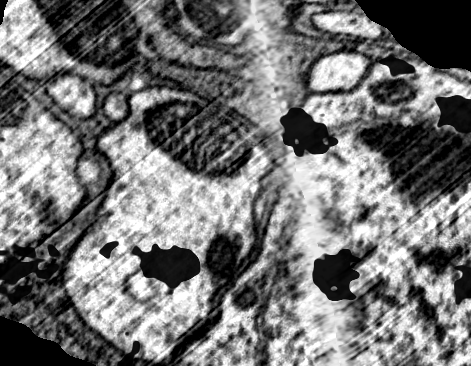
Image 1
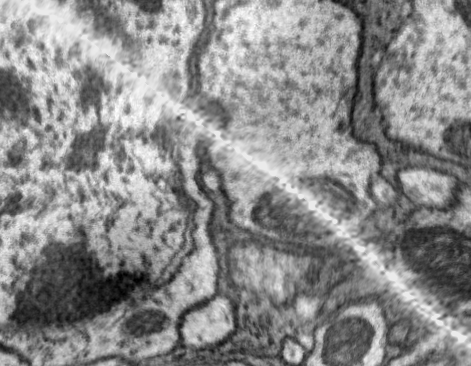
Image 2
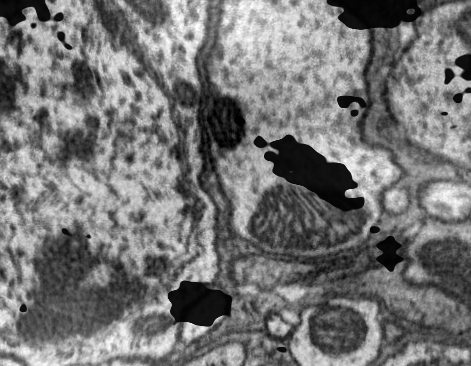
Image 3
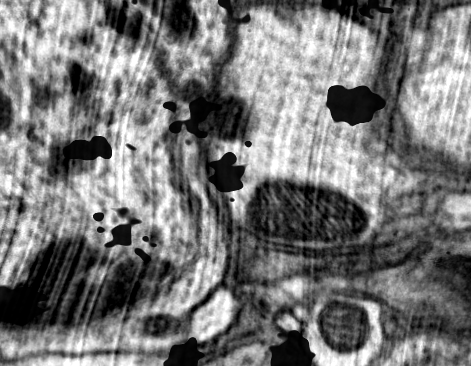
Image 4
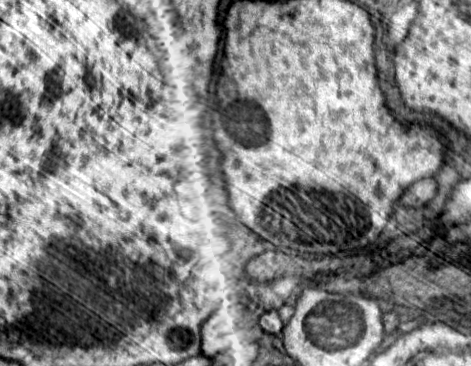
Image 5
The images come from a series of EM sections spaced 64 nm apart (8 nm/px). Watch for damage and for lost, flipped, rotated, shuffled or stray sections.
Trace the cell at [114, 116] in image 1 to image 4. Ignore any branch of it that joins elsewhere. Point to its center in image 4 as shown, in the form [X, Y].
[409, 205]

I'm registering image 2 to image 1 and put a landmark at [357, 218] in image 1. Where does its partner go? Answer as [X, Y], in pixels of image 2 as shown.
[106, 208]

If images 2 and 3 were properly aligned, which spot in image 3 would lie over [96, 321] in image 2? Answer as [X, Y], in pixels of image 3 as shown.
[101, 326]

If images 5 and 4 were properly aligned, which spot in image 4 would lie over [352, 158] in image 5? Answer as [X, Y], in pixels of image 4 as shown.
[343, 166]

